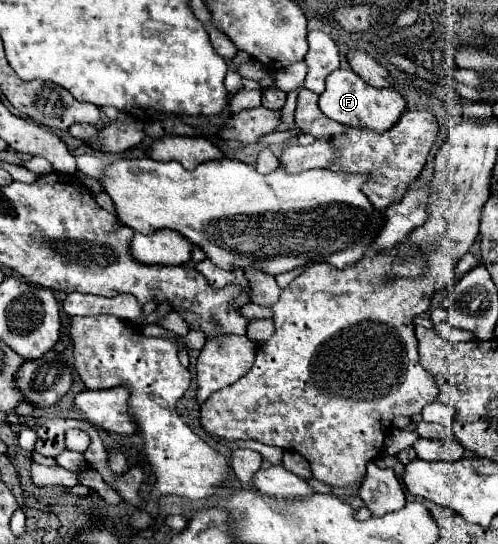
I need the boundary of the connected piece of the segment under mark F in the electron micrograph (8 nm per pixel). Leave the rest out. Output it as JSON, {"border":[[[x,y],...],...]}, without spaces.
{"border":[[[337,69],[327,77],[327,89],[319,95],[319,109],[329,119],[345,127],[367,127],[371,131],[387,131],[405,113],[407,103],[397,89],[375,89],[351,69]]]}

